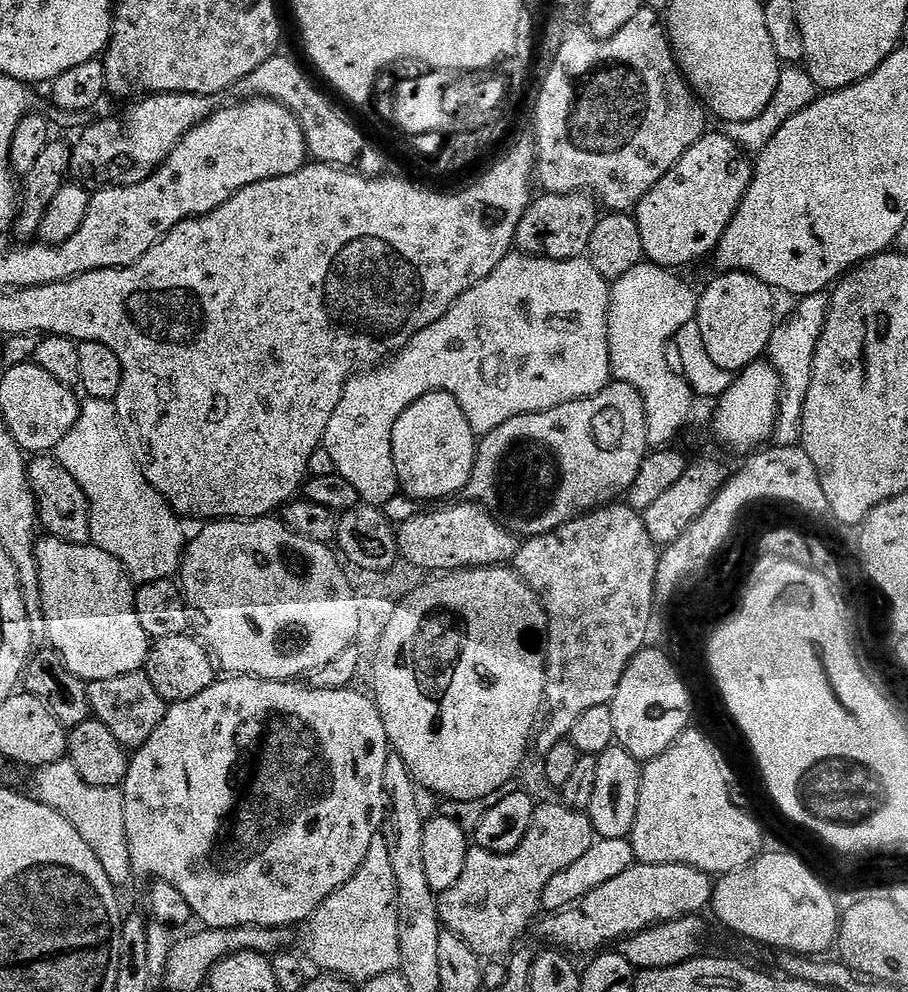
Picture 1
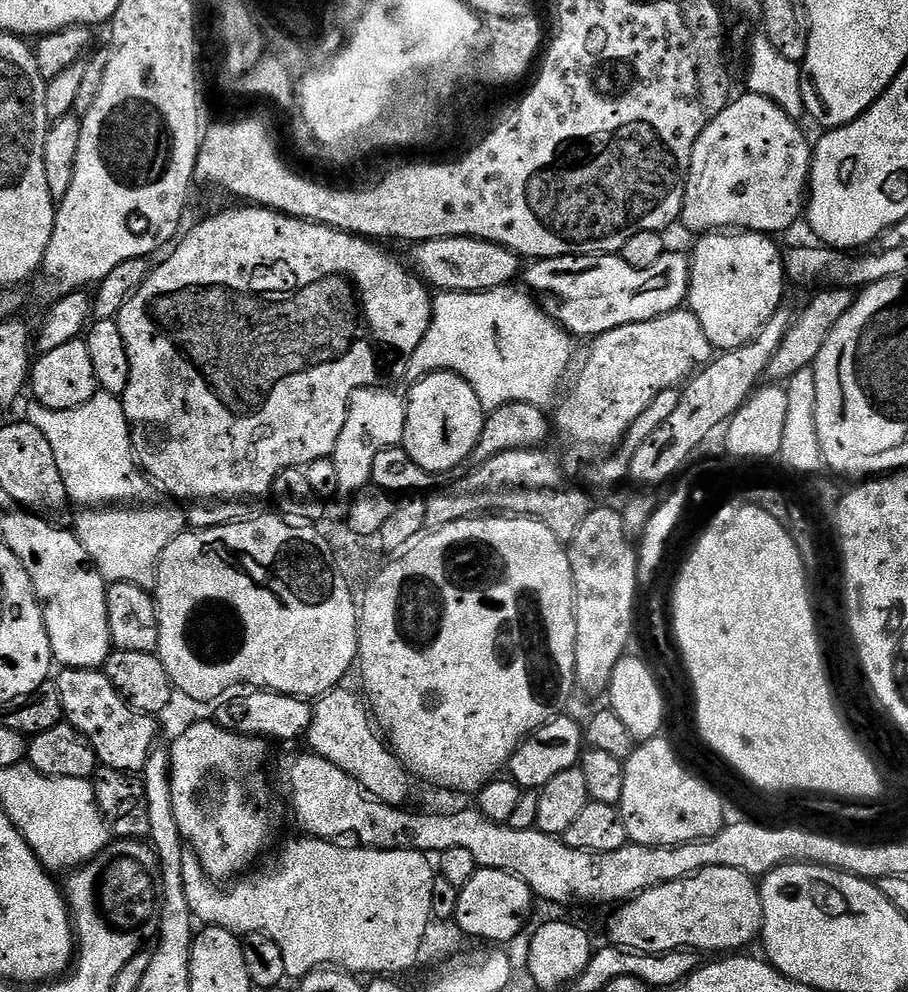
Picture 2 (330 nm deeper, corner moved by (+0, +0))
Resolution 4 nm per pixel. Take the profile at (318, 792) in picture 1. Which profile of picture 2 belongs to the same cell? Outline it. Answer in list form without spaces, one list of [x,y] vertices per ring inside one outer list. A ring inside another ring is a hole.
[[[208,720],[190,725],[173,742],[168,758],[168,785],[174,806],[174,819],[185,845],[192,849],[209,879],[213,882],[232,882],[247,873],[244,871],[271,846],[276,836],[276,816],[272,813],[271,802],[260,800],[255,804],[252,801],[252,796],[258,795],[264,788],[260,781],[260,767],[268,756],[269,745],[259,738],[227,732],[219,724]]]

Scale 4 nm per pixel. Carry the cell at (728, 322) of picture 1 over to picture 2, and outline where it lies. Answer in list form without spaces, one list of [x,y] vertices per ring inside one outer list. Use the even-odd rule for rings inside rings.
[[[743,230],[737,231],[735,234],[704,234],[699,237],[700,240],[696,244],[696,249],[690,252],[690,259],[692,262],[692,285],[688,288],[688,299],[686,301],[687,307],[698,318],[698,322],[702,326],[702,330],[706,330],[706,338],[712,344],[713,349],[729,350],[733,348],[742,347],[756,339],[756,336],[766,326],[766,322],[776,311],[782,306],[780,300],[784,296],[784,284],[786,285],[786,277],[784,275],[784,257],[782,255],[782,248],[775,244],[773,237],[768,234],[761,234],[758,232],[746,232]]]

